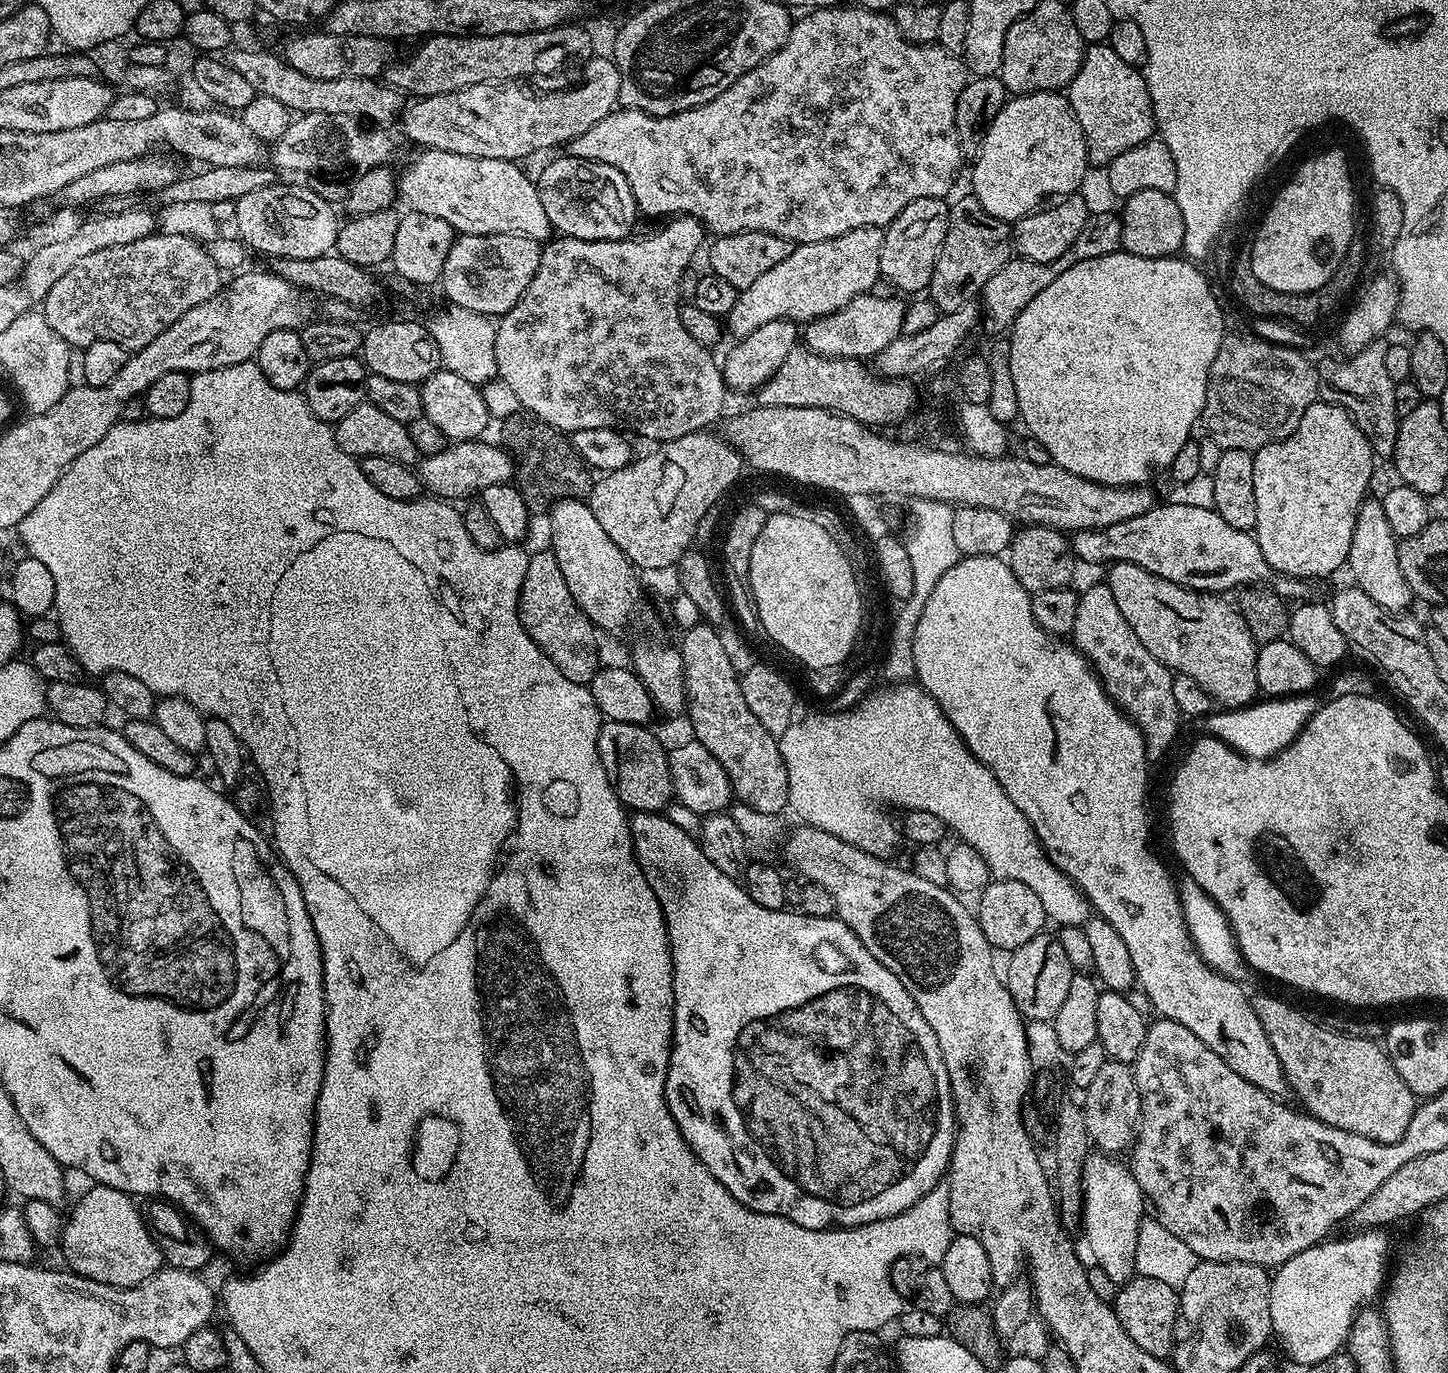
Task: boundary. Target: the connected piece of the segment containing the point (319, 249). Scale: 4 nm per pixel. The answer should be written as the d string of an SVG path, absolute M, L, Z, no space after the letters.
M279 182L254 190L235 201L239 239L253 253L265 252L268 258L318 258L335 249L341 221L336 220L333 201L314 194L311 186L300 182Z

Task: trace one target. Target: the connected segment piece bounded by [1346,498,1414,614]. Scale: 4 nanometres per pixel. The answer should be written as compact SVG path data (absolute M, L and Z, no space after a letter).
M1368 498L1361 504L1354 522L1354 538L1350 538L1350 554L1347 571L1352 571L1355 587L1364 591L1378 606L1387 612L1404 614L1414 604L1414 597L1406 578L1402 578L1402 566L1398 566L1398 538L1394 530L1390 530L1390 522L1382 511L1379 499Z

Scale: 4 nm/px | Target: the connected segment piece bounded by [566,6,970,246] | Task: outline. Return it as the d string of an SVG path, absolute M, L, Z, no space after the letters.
M837 6L835 8L814 8L807 14L795 21L790 30L790 34L786 38L786 42L779 50L770 58L766 58L754 70L750 70L746 74L736 77L736 80L726 90L722 90L722 94L718 94L710 102L694 106L690 110L682 110L673 116L651 116L637 108L620 108L617 111L610 113L606 118L602 118L602 122L598 122L595 126L590 126L590 130L586 130L586 134L582 134L578 138L574 138L571 144L567 145L567 155L574 158L582 158L583 160L593 160L594 162L602 162L606 166L614 166L626 178L626 182L630 186L630 190L636 199L637 209L641 213L644 212L648 216L664 216L663 218L677 216L692 216L699 220L704 225L709 233L716 236L729 236L730 234L738 234L739 232L765 232L766 234L774 234L778 238L786 238L794 246L812 242L826 242L835 236L846 234L850 230L858 230L859 228L884 228L898 215L899 212L906 206L910 206L910 202L914 202L918 198L944 198L949 194L948 191L952 188L952 183L956 180L956 175L960 172L960 160L962 161L962 153L960 151L960 139L958 138L958 130L956 129L956 107L958 106L958 97L962 94L965 84L970 79L970 73L964 67L963 59L955 52L948 52L940 47L939 43L934 44L911 44L900 32L896 21L892 19L887 11L872 12L870 9L863 6L857 8L843 8Z

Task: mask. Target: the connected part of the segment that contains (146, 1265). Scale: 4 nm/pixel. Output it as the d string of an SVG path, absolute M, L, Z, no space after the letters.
M96 1184L72 1208L72 1213L63 1221L64 1260L69 1269L88 1280L109 1284L115 1288L137 1288L162 1268L162 1257L156 1240L152 1237L145 1217L136 1209L137 1201L122 1190L107 1188L105 1184Z

